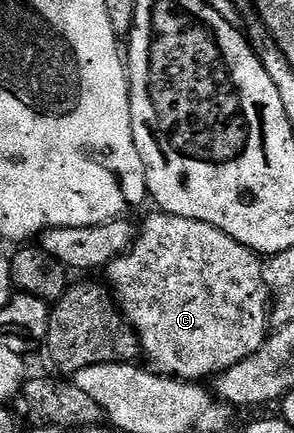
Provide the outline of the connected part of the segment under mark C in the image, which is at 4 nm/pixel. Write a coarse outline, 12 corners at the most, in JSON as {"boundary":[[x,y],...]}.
{"boundary":[[154,211],[105,267],[146,364],[198,382],[269,336],[260,254]]}

